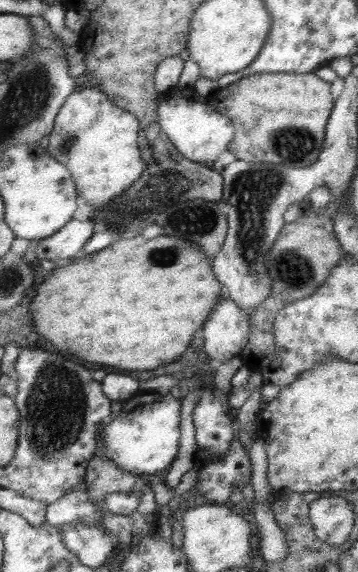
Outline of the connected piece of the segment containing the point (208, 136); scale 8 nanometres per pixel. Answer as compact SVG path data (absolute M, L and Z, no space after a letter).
M193 86L173 89L164 95L159 105L158 123L175 146L193 162L211 164L219 160L219 154L228 150L231 139L234 138L234 125L230 117L220 114L208 97L199 96Z

